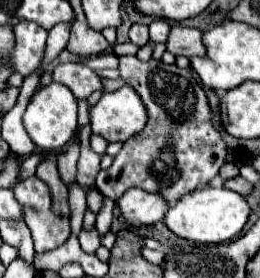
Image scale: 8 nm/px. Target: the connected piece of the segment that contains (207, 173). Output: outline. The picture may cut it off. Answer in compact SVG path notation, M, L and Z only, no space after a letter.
M134 55L120 57L118 71L120 71L122 81L126 85L134 87L136 93L142 97L142 101L148 109L148 123L140 135L128 139L122 145L122 151L114 157L114 163L110 165L110 169L98 173L96 189L114 201L120 199L124 195L124 191L130 187L138 187L144 191L156 191L172 207L172 205L176 205L176 201L180 197L206 187L208 181L218 175L218 169L226 161L228 145L222 139L220 131L214 127L206 93L198 85L198 81L192 77L192 73L166 73L166 65L162 61L154 61L154 59L140 61Z

